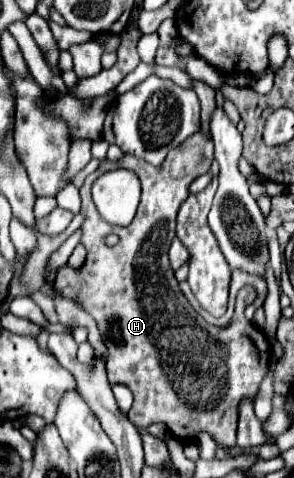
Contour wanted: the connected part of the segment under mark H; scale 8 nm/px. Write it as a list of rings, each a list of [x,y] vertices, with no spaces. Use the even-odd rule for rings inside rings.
[[[198,131],[190,135],[186,141],[182,141],[166,159],[166,163],[160,169],[150,171],[150,165],[134,155],[124,155],[120,161],[120,167],[132,169],[142,183],[142,199],[138,205],[138,213],[132,219],[128,227],[110,227],[102,221],[98,215],[92,197],[90,187],[96,173],[88,175],[80,195],[82,195],[82,215],[84,223],[80,227],[82,239],[80,243],[86,247],[86,263],[80,271],[72,271],[64,267],[58,273],[56,289],[64,293],[66,297],[72,297],[78,301],[98,323],[98,329],[102,333],[102,339],[108,347],[108,381],[110,383],[122,383],[134,393],[134,405],[128,411],[128,419],[142,431],[152,423],[166,423],[168,429],[176,439],[182,439],[182,429],[194,429],[208,431],[214,439],[218,439],[220,447],[234,447],[236,445],[236,427],[238,427],[238,407],[240,403],[250,397],[250,389],[258,389],[270,363],[270,345],[258,327],[254,327],[244,317],[244,307],[254,301],[256,291],[252,287],[244,287],[238,293],[236,299],[236,311],[226,327],[212,327],[208,325],[186,301],[182,295],[178,281],[174,279],[174,271],[170,271],[168,263],[168,249],[172,239],[176,237],[176,213],[180,205],[188,197],[190,183],[208,173],[210,165],[214,161],[214,143],[210,135]],[[116,233],[120,237],[118,245],[106,247],[104,235]]]

